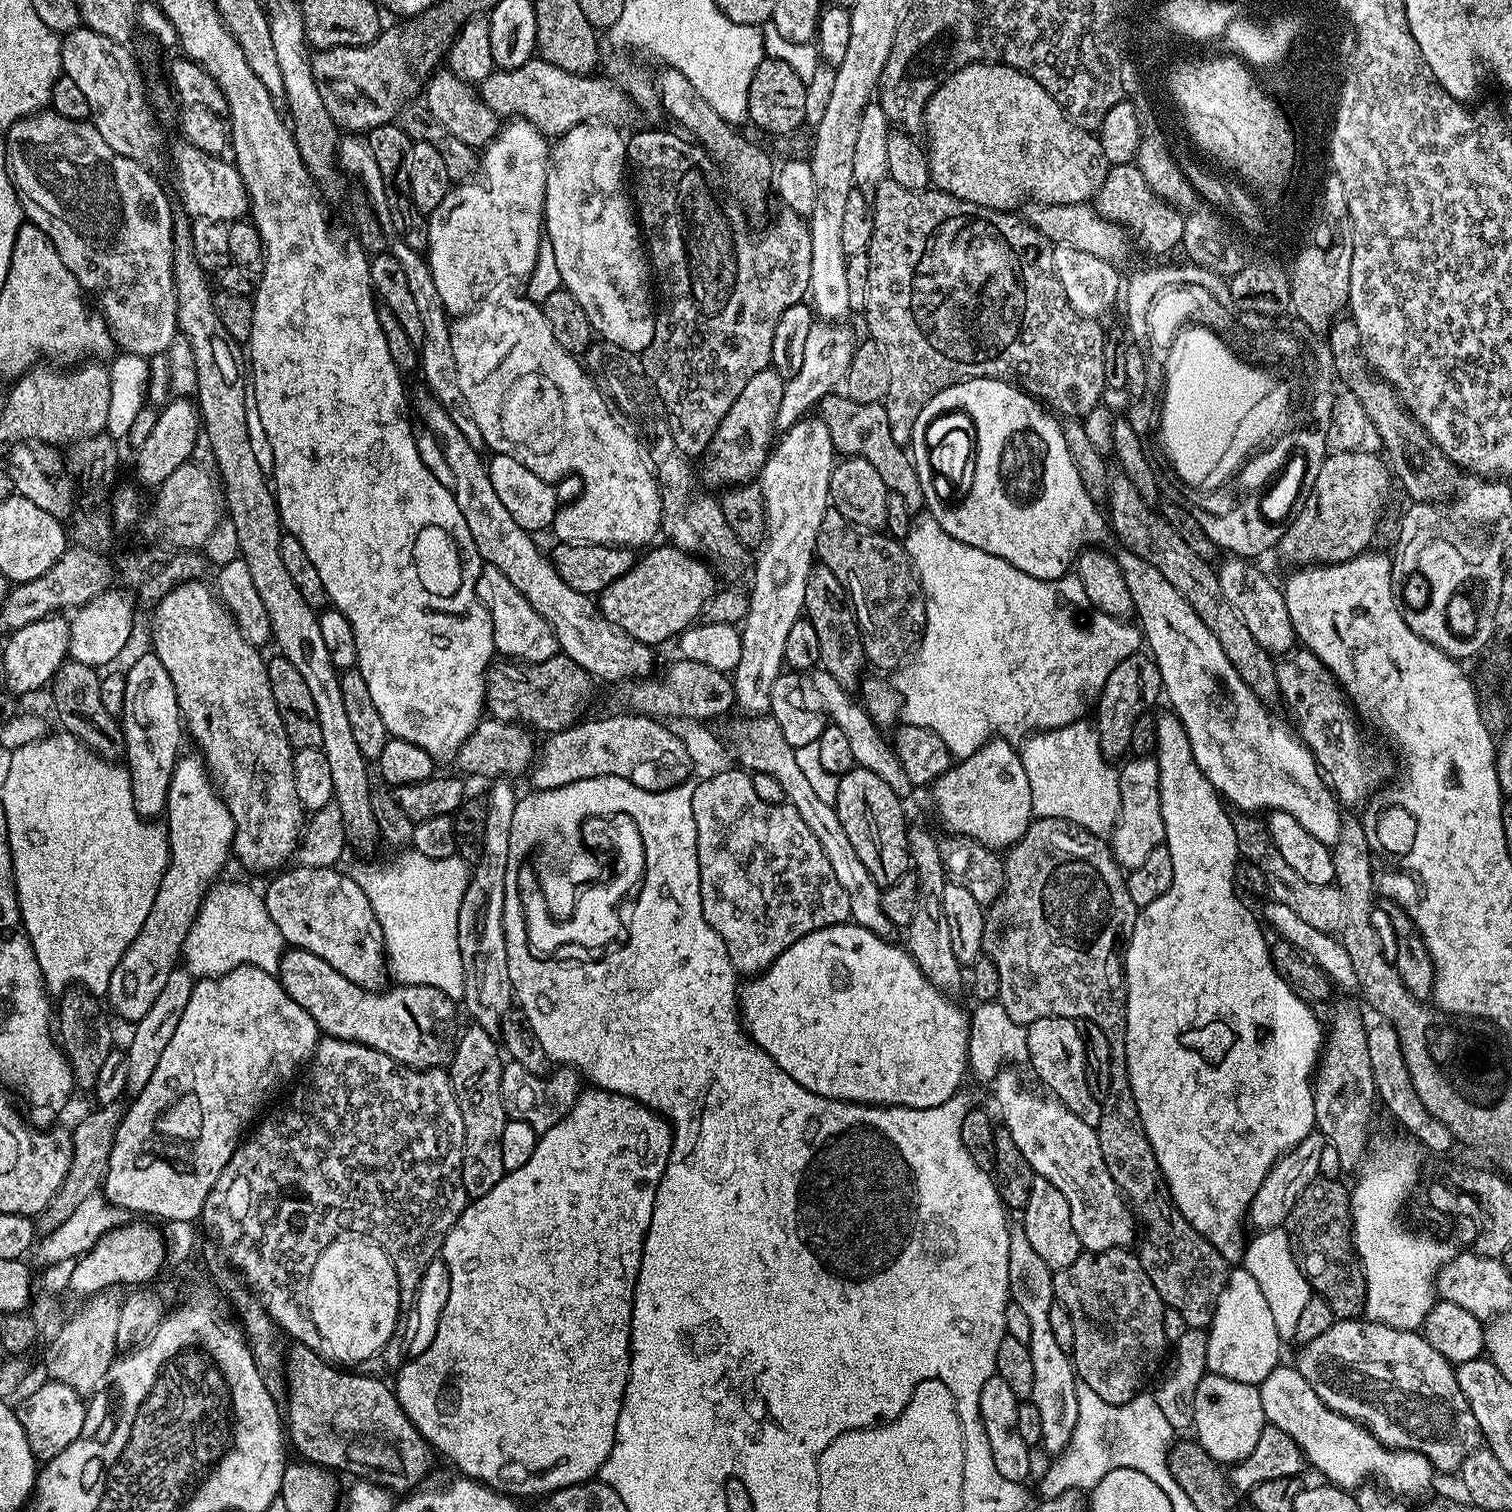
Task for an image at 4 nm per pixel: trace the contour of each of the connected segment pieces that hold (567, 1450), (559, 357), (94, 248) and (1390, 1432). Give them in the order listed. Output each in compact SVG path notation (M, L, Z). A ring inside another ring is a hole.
M595 1086L589 1087L589 1089L589 1092L588 1089L581 1091L580 1097L576 1099L574 1106L570 1110L570 1114L566 1114L566 1118L562 1118L562 1122L550 1126L550 1130L539 1133L534 1154L530 1154L530 1162L526 1162L526 1166L518 1166L518 1170L505 1172L502 1182L498 1182L498 1186L494 1186L494 1190L490 1190L490 1194L482 1194L482 1198L471 1201L465 1207L462 1215L456 1219L452 1229L446 1234L442 1249L442 1259L450 1272L450 1296L446 1301L445 1309L442 1310L441 1317L438 1319L438 1330L434 1335L433 1342L431 1342L428 1349L417 1356L411 1357L408 1360L409 1364L401 1366L400 1373L396 1376L396 1384L394 1383L394 1391L398 1402L402 1406L402 1410L410 1418L410 1422L422 1434L422 1438L428 1440L428 1443L432 1445L439 1455L441 1452L460 1471L457 1473L463 1474L467 1479L477 1480L480 1484L485 1484L488 1488L494 1489L495 1492L502 1492L504 1495L513 1498L525 1498L524 1496L540 1496L539 1498L544 1498L551 1493L560 1491L562 1488L573 1488L576 1484L591 1481L599 1473L600 1467L608 1461L608 1455L616 1441L616 1427L620 1417L620 1407L624 1401L624 1391L626 1390L628 1375L630 1374L630 1358L632 1357L632 1295L636 1289L636 1279L638 1278L640 1263L642 1262L644 1239L650 1226L650 1218L654 1210L654 1202L656 1201L656 1191L660 1185L660 1179L664 1176L664 1171L670 1158L670 1150L672 1149L672 1126L659 1112L652 1111L647 1104L639 1104L638 1101L633 1100L630 1096L623 1096L617 1092L608 1092L604 1088Z
M508 296L497 304L481 303L472 311L451 321L452 333L450 346L454 346L454 362L458 366L458 386L462 386L462 394L466 398L466 406L470 406L470 414L482 434L485 445L496 454L511 454L526 465L538 478L549 482L559 482L565 476L579 476L584 484L584 490L575 500L565 503L556 513L556 521L551 531L556 532L556 540L569 544L623 544L637 546L648 544L661 531L664 507L660 501L660 486L653 469L640 457L640 444L620 425L621 417L614 411L607 396L600 390L600 385L586 371L585 365L573 353L567 352L563 344L554 338L554 330L550 330L550 322L546 322L543 307L539 303L531 304L528 300L519 300L516 296Z
M40 110L16 120L3 136L2 158L20 197L21 213L47 234L81 289L88 294L96 292L99 315L108 323L115 347L121 353L147 358L154 358L159 352L160 355L167 353L178 335L176 287L172 273L174 209L168 205L159 182L144 169L141 161L110 150L106 138L102 138L96 125L88 120L71 120L51 110Z
M1360 1318L1336 1320L1324 1334L1319 1334L1299 1349L1298 1367L1302 1378L1314 1386L1314 1394L1338 1414L1357 1420L1388 1448L1405 1448L1422 1454L1437 1473L1455 1473L1468 1453L1481 1447L1478 1418L1470 1410L1462 1386L1458 1386L1456 1369L1419 1331L1407 1332L1385 1324L1373 1324Z

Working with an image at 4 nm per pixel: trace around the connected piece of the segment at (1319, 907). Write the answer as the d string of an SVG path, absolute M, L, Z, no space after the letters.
M1237 815L1233 819L1232 825L1240 856L1254 866L1258 866L1262 870L1262 874L1266 874L1268 892L1275 903L1290 906L1290 910L1294 910L1294 914L1298 914L1298 918L1302 918L1302 922L1314 926L1314 930L1336 934L1343 929L1346 902L1344 895L1340 893L1340 889L1336 887L1335 883L1328 884L1323 888L1322 886L1310 886L1310 882L1298 878L1298 874L1294 874L1294 869L1284 861L1282 854L1278 854L1278 850L1272 845L1268 825L1259 815Z

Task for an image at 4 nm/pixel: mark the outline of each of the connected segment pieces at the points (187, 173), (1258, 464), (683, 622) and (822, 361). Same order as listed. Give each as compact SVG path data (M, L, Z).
M183 146L176 152L176 188L180 191L180 204L189 217L217 222L231 222L247 217L250 212L248 191L238 174L235 163L220 156L207 156L202 150L191 146Z
M1277 444L1266 452L1255 453L1245 461L1241 467L1241 475L1246 475L1246 486L1254 496L1242 501L1240 507L1226 514L1214 514L1212 510L1202 508L1202 516L1196 516L1200 526L1213 539L1215 545L1227 553L1239 556L1241 559L1256 560L1257 557L1272 551L1279 545L1284 533L1285 525L1280 522L1266 521L1260 512L1259 495L1264 487L1267 487L1273 479L1274 472L1279 471L1285 461L1285 453Z
M679 550L641 555L618 582L610 582L598 597L600 612L638 642L651 646L679 637L701 619L704 607L717 591L717 577L701 557Z
M816 322L813 323L810 335L806 337L806 358L802 358L802 366L798 374L794 374L784 385L782 394L782 406L776 411L776 427L786 430L794 426L800 419L807 417L808 412L817 407L823 396L829 395L832 388L841 383L852 361L852 355L856 353L857 341L852 340L852 332L843 328L840 322Z

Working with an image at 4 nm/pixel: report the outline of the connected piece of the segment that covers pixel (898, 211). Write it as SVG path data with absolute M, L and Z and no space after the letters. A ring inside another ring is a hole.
M885 179L878 185L877 190L870 197L872 205L872 221L874 222L874 234L868 243L868 301L864 303L864 311L862 313L863 319L868 319L868 332L867 335L879 344L880 349L884 352L886 358L886 370L890 370L890 390L884 395L882 406L886 410L886 418L890 418L890 434L894 438L894 442L908 446L912 442L912 427L918 418L918 414L922 410L922 406L926 406L926 402L930 398L934 398L934 394L938 394L942 389L950 387L951 384L958 384L961 380L1007 380L1021 388L1025 392L1031 394L1037 401L1043 402L1049 409L1055 410L1061 417L1064 418L1083 418L1090 414L1092 410L1102 404L1102 397L1106 392L1106 373L1104 371L1104 341L1106 339L1106 328L1100 325L1099 319L1083 316L1078 314L1070 306L1070 302L1066 298L1066 290L1062 290L1062 282L1058 282L1056 271L1052 269L1052 249L1053 245L1049 242L1044 235L1036 228L1033 228L1028 223L1027 219L1021 218L1020 220L1008 210L997 210L994 208L983 208L974 202L966 202L959 200L953 196L948 196L945 192L939 190L925 190L922 192L908 192L902 186L898 186L898 182Z

